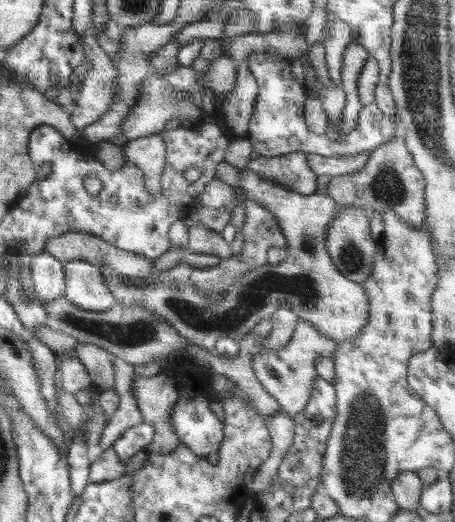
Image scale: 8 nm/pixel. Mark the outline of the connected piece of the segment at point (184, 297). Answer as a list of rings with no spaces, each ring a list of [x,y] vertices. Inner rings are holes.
[[[399,133],[373,150],[356,155],[324,157],[308,154],[308,165],[321,180],[319,189],[310,195],[288,191],[250,170],[247,166],[253,150],[250,139],[232,137],[224,153],[224,162],[217,165],[216,178],[209,181],[196,196],[189,217],[183,221],[178,219],[170,226],[170,249],[180,247],[188,252],[182,263],[173,269],[157,272],[154,261],[117,249],[102,242],[99,237],[84,232],[67,233],[48,240],[44,252],[55,259],[63,263],[83,260],[98,267],[107,287],[117,297],[118,304],[105,311],[92,312],[74,306],[62,296],[44,303],[42,307],[48,315],[49,327],[62,330],[62,333],[75,337],[80,343],[101,345],[114,355],[114,389],[118,394],[119,404],[104,426],[103,434],[97,443],[98,447],[104,450],[114,448],[115,441],[119,440],[127,429],[142,423],[152,424],[155,429],[153,440],[147,445],[148,451],[167,454],[179,444],[174,426],[170,423],[171,411],[179,396],[179,390],[174,383],[176,379],[159,373],[168,360],[183,358],[180,362],[185,365],[190,365],[195,360],[199,365],[208,367],[214,374],[212,387],[220,397],[238,396],[247,406],[261,414],[269,429],[272,447],[267,460],[259,465],[253,480],[247,485],[247,495],[254,498],[272,487],[284,454],[288,453],[288,448],[292,445],[296,426],[293,416],[307,406],[312,385],[319,378],[315,361],[318,358],[331,359],[339,342],[358,337],[361,329],[368,325],[370,301],[361,284],[372,275],[377,246],[377,241],[371,236],[371,218],[368,211],[376,210],[384,214],[390,208],[402,221],[419,226],[425,223],[426,205],[425,179],[414,165],[405,139]],[[228,222],[237,228],[236,237],[230,245],[224,241],[221,234]],[[134,277],[147,277],[149,282],[133,285],[131,278]],[[228,280],[236,280],[236,285],[228,287],[228,291],[224,291],[219,300],[210,303],[207,288]],[[278,303],[288,305],[300,321],[290,341],[283,348],[261,351],[261,343],[266,345],[265,340],[272,332],[269,315],[276,311]],[[220,337],[234,337],[239,342],[239,352],[230,360],[221,358],[214,350]],[[132,364],[142,364],[145,377],[137,376]]]

